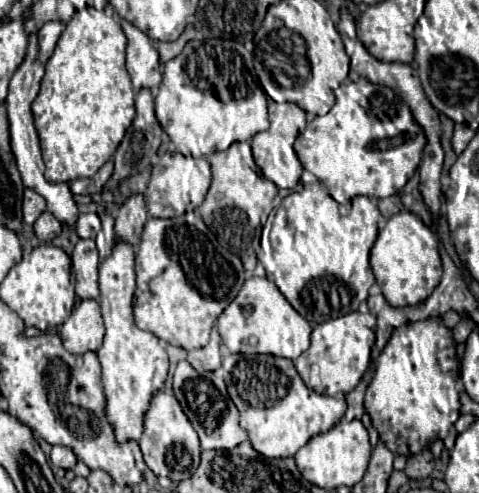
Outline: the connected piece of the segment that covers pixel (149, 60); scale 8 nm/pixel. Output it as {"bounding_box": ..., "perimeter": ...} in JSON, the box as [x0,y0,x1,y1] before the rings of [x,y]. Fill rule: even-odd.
{"bounding_box":[120,20,162,92],"perimeter":[[[122,20],[120,26],[128,38],[126,68],[130,72],[134,92],[138,92],[142,88],[156,92],[156,88],[162,82],[162,72],[160,72],[156,48],[150,44],[148,36],[144,32],[140,32],[134,24]]]}

